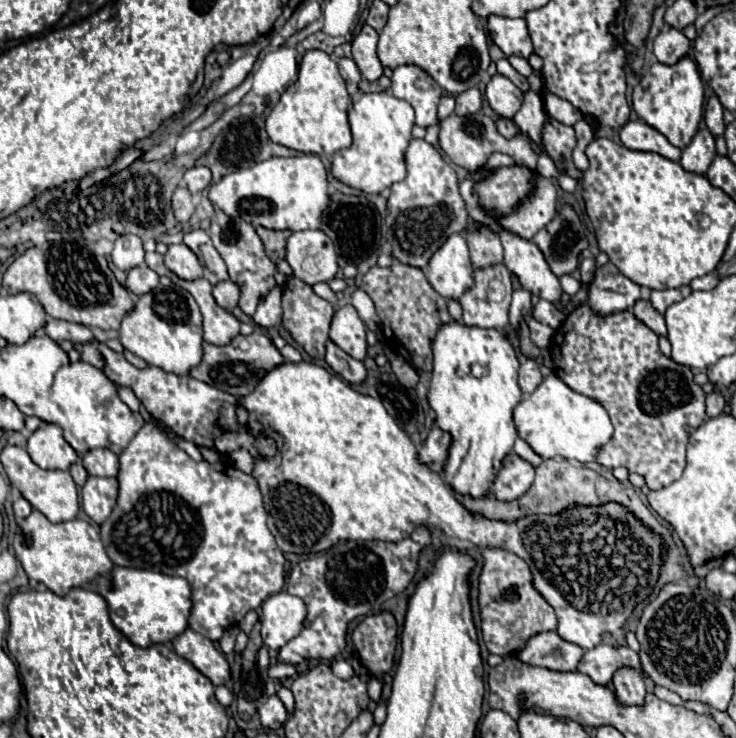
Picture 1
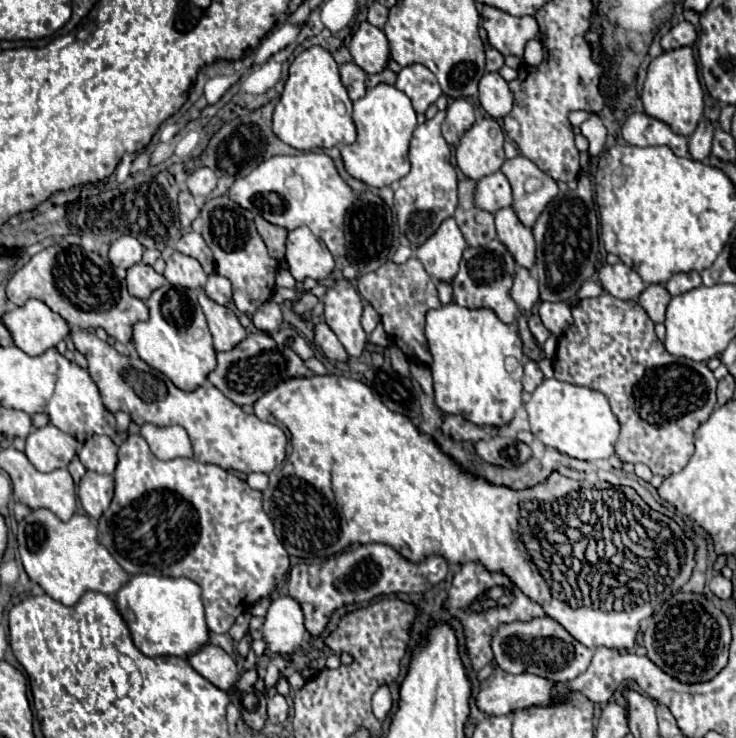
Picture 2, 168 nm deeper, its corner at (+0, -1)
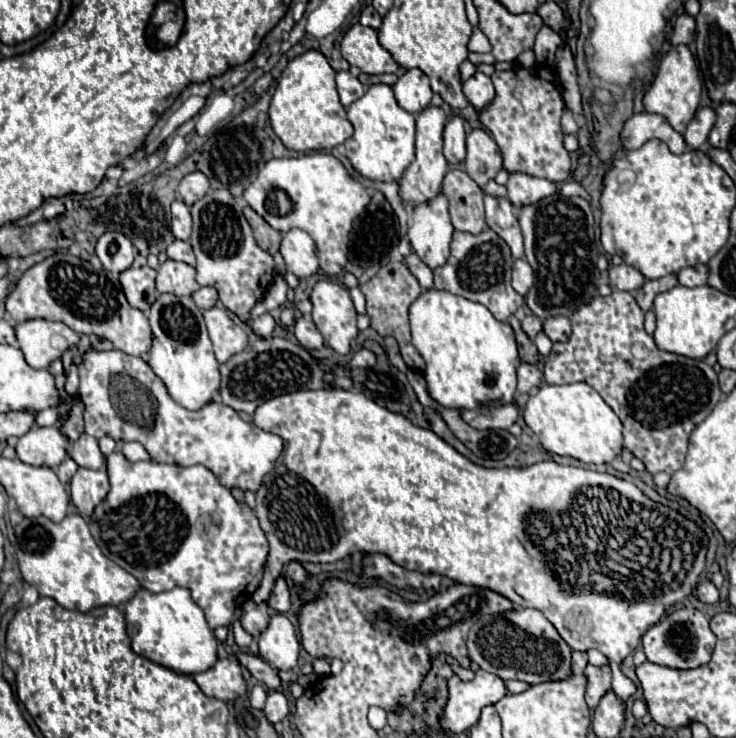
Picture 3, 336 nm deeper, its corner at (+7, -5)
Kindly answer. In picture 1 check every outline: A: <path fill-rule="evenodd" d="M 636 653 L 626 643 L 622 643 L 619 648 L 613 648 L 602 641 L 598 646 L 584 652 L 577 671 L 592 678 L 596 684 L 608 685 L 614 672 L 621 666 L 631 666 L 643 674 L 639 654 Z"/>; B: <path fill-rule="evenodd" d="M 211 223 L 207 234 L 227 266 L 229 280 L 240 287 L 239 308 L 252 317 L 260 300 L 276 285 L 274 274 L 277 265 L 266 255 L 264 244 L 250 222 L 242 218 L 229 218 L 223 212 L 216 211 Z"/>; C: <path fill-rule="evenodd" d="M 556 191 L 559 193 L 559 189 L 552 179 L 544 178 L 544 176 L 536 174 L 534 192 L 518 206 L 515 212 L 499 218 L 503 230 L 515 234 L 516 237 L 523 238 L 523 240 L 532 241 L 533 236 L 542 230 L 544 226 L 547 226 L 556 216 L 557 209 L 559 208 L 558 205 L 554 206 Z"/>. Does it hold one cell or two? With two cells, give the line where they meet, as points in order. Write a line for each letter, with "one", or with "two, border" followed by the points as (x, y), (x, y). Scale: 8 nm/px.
A: one
B: one
C: one

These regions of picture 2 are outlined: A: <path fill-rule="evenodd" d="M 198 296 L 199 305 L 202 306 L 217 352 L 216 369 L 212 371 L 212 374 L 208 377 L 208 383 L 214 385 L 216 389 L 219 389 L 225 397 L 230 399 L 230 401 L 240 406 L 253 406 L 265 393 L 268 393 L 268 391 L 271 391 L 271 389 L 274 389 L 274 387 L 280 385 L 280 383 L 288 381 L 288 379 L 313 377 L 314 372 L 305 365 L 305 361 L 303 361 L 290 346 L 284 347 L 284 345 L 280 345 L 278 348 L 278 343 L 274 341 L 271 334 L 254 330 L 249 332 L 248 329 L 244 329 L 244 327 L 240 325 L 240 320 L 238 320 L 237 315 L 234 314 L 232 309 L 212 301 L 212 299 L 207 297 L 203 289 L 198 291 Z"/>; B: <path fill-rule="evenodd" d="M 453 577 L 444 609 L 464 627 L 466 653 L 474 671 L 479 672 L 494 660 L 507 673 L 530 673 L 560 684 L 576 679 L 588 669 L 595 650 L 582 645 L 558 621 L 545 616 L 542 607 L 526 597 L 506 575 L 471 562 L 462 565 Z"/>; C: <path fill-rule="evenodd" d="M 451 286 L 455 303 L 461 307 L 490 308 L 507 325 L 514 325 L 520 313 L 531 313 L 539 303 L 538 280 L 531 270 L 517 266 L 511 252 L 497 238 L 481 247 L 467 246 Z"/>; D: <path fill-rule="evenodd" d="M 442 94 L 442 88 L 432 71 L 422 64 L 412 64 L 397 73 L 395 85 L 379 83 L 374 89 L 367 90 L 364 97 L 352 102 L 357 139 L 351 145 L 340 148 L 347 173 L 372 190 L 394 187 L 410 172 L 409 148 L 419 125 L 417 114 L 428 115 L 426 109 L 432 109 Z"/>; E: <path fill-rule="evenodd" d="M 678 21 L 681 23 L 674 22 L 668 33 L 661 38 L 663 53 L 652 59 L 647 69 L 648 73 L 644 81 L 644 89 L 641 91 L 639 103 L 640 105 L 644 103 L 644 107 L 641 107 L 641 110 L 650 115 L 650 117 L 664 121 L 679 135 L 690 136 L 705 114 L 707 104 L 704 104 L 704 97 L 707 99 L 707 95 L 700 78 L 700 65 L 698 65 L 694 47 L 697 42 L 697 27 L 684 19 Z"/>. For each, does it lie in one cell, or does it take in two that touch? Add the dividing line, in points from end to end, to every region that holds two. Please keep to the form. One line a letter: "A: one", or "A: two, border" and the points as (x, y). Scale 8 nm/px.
A: two, border (248, 331), (246, 336), (232, 348), (217, 352)
B: two, border (544, 616), (534, 616), (527, 620), (502, 622), (492, 633), (489, 641), (493, 659)
C: two, border (517, 266), (514, 270), (510, 295), (522, 312)
D: two, border (394, 86), (409, 98), (411, 107), (417, 113)
E: two, border (693, 46), (685, 45), (663, 51)

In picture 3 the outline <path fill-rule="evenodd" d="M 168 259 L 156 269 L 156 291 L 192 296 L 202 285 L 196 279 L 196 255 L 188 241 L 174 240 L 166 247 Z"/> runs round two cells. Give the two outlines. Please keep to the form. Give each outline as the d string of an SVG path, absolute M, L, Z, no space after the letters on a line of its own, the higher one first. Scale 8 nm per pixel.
M176 239L166 247L165 251L168 259L187 263L187 265L191 265L191 267L196 265L196 255L188 241Z
M167 259L156 269L156 291L178 296L192 296L202 285L196 279L196 271L187 263Z

